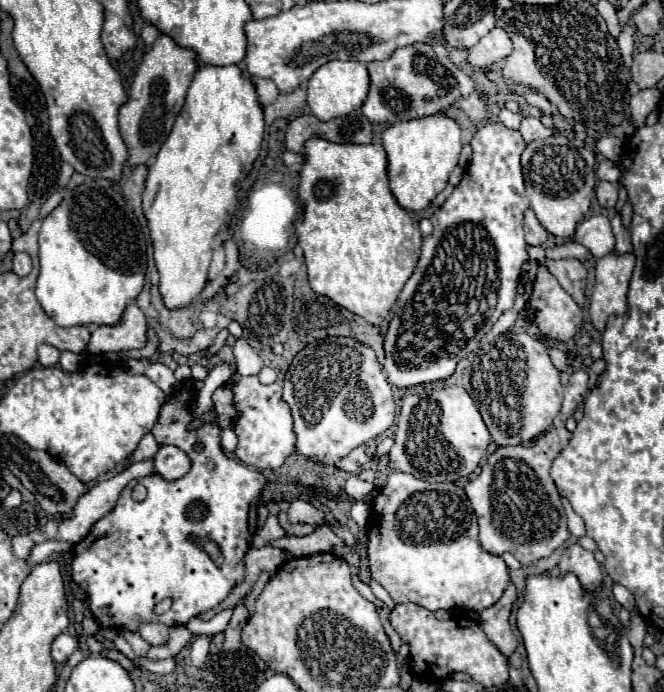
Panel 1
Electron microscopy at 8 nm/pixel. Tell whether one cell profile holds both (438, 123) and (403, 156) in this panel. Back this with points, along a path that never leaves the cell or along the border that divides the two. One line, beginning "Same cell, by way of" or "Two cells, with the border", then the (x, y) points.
Same cell, by way of (424, 143)

